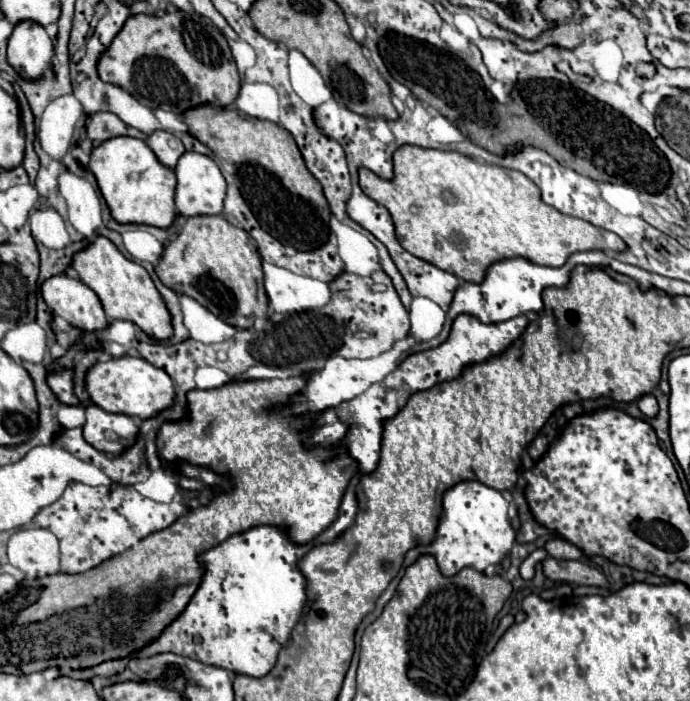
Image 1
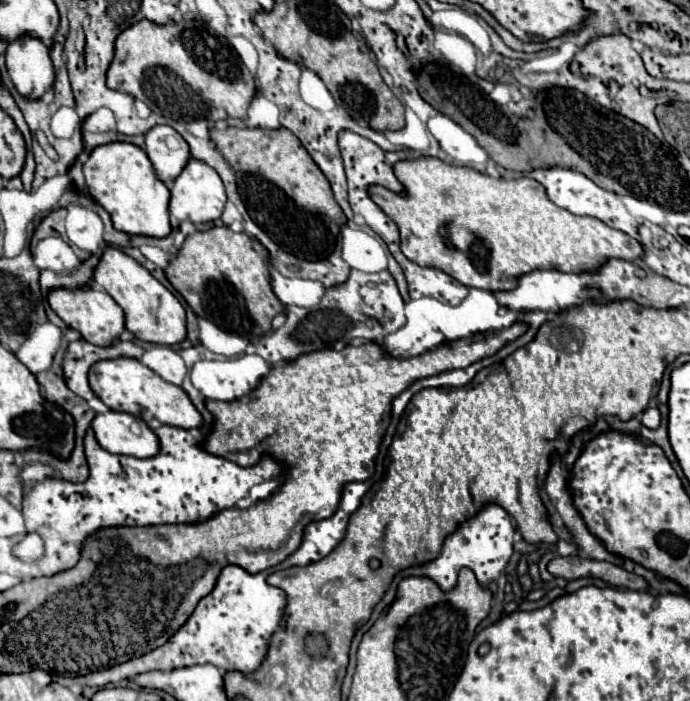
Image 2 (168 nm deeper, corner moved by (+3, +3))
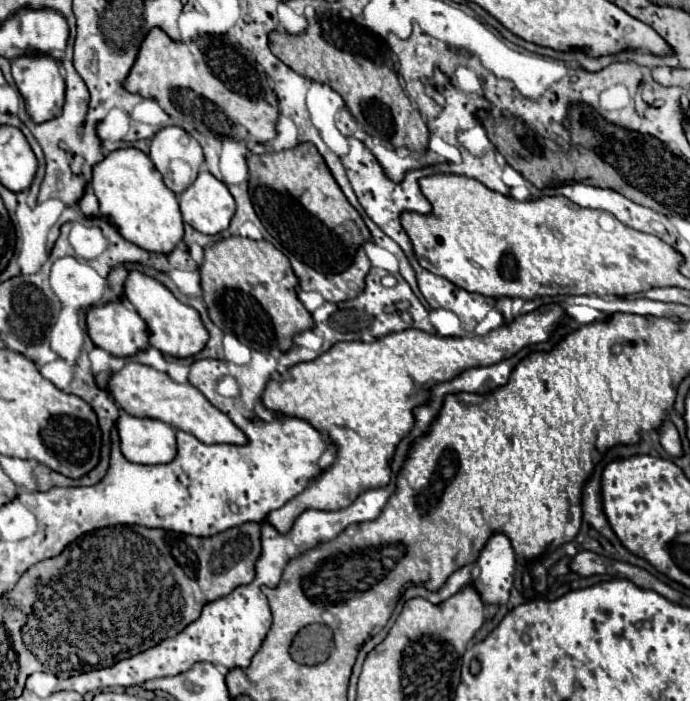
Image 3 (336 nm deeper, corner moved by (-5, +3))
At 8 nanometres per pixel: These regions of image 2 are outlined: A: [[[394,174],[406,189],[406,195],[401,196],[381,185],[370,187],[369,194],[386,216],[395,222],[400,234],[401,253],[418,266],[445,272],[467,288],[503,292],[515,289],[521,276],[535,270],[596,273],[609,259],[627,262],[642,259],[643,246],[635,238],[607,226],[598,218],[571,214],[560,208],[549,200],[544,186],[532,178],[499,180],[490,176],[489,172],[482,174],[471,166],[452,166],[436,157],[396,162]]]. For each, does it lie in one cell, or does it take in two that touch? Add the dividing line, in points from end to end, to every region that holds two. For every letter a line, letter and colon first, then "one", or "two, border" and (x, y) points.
A: one

